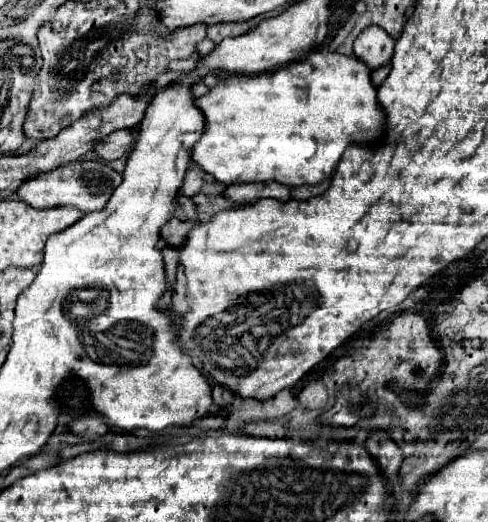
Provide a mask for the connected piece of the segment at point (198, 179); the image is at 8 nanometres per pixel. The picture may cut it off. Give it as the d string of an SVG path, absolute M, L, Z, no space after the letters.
M190 164L188 172L186 172L186 180L182 182L182 190L178 190L178 194L188 196L188 198L192 198L194 194L198 194L200 188L202 188L202 184L204 184L204 176L206 174L196 164Z

